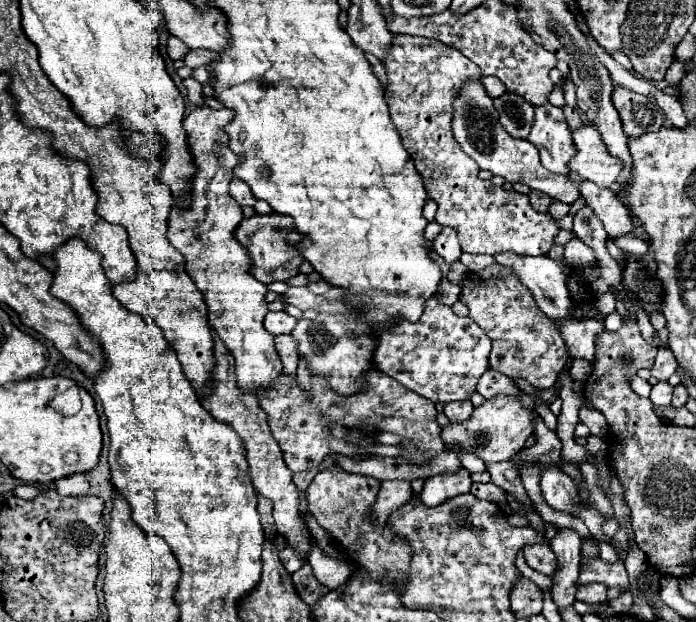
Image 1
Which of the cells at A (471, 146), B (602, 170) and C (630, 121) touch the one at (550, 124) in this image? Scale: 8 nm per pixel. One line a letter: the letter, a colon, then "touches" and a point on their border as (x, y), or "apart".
A: touches (541, 160)
B: touches (575, 151)
C: apart

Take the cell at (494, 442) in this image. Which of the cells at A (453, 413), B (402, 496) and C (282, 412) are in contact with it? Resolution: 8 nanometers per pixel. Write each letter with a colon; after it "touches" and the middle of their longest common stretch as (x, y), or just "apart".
A: touches (464, 419)
B: apart
C: touches (441, 438)

